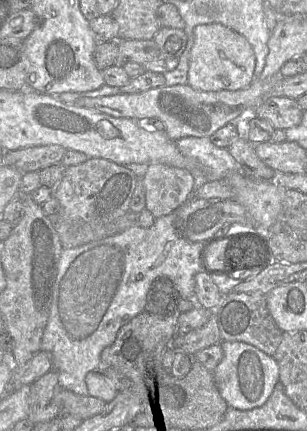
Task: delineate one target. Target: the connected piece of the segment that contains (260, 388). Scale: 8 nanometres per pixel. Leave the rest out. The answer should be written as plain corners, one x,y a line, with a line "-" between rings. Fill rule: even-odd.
221,341
223,358
214,369
215,383
229,407
251,410
262,406
279,383
279,366
273,356
257,347
238,341

